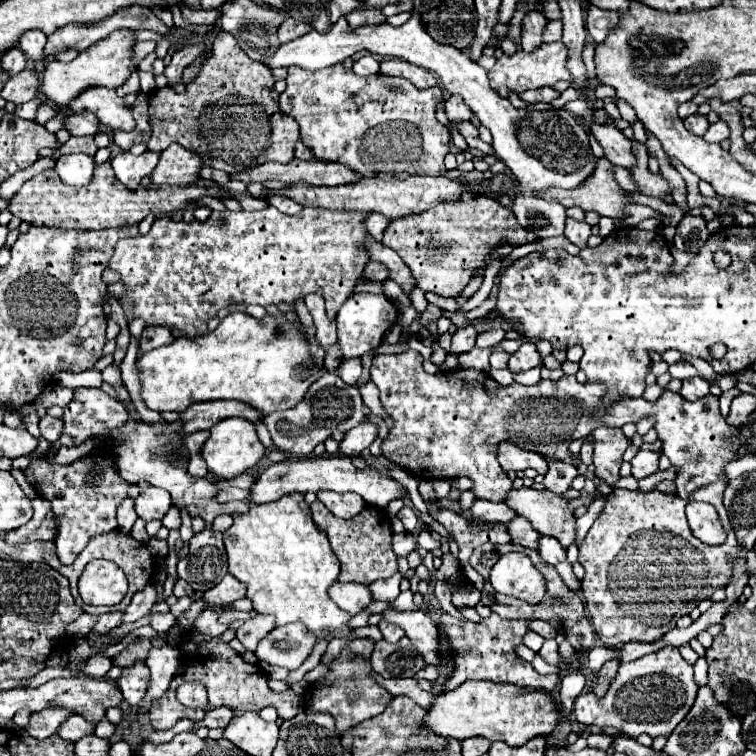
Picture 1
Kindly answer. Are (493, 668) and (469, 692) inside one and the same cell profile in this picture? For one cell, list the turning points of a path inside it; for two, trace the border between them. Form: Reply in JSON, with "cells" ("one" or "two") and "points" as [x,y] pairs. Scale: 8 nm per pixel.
{"cells":"two","points":[[442,693],[456,690],[461,684],[469,680],[511,683],[526,689],[544,690],[550,693]]}

